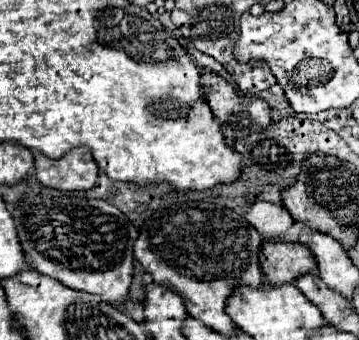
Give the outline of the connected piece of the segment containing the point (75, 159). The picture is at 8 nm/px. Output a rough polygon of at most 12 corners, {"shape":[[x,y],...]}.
{"shape":[[88,148],[60,160],[34,154],[36,178],[54,190],[86,192],[98,166]]}

